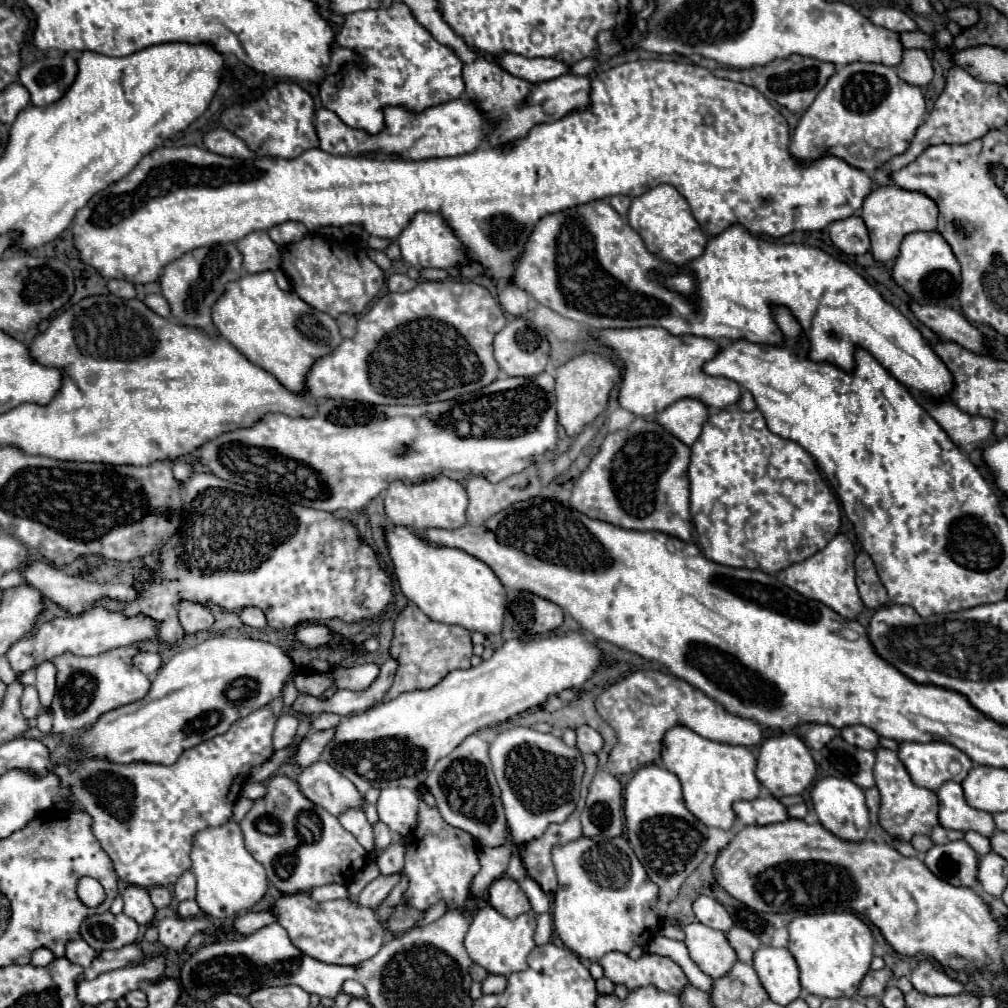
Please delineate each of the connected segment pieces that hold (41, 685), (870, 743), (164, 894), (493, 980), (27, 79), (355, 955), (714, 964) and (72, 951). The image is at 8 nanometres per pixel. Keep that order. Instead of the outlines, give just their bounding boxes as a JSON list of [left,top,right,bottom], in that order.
[[36,662,56,708],[842,726,880,750],[150,886,172,908],[482,974,508,994],[18,56,76,106],[272,894,384,966],[684,922,738,980],[66,940,98,966]]

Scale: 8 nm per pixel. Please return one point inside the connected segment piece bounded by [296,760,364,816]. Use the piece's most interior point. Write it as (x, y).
(320, 783)

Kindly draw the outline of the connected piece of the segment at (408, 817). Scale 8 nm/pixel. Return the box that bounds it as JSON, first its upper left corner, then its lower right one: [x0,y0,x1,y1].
[378,788,418,836]

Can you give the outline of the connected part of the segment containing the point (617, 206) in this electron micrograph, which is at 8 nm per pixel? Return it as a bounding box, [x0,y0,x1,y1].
[610,196,630,218]

